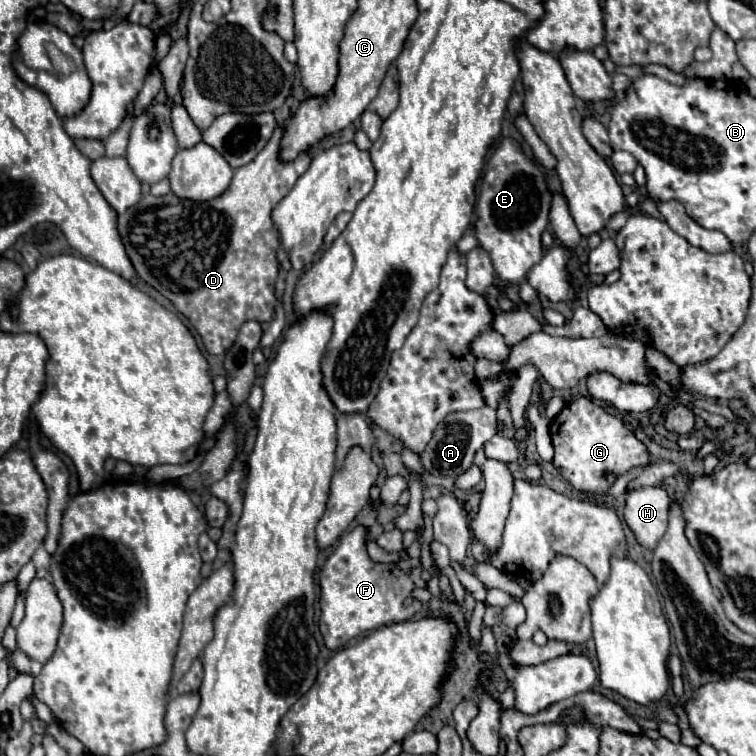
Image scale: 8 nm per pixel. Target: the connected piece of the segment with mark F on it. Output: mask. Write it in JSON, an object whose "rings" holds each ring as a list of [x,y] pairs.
{"rings":[[[362,528],[342,534],[334,552],[328,556],[320,570],[320,632],[330,650],[342,648],[360,632],[376,630],[378,626],[404,622],[420,612],[420,602],[404,606],[406,596],[414,590],[408,572],[398,570],[394,564],[376,564],[368,558],[366,542],[362,542]]]}

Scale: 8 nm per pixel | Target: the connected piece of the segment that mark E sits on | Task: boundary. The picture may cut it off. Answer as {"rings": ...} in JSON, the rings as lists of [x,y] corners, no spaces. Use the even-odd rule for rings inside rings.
{"rings":[[[504,136],[486,164],[480,196],[474,208],[474,234],[480,246],[490,254],[500,280],[510,282],[502,294],[514,302],[520,302],[516,284],[526,278],[526,272],[538,264],[538,260],[542,260],[540,236],[548,226],[550,204],[552,192],[548,188],[548,176],[544,168],[528,158],[514,138]]]}

